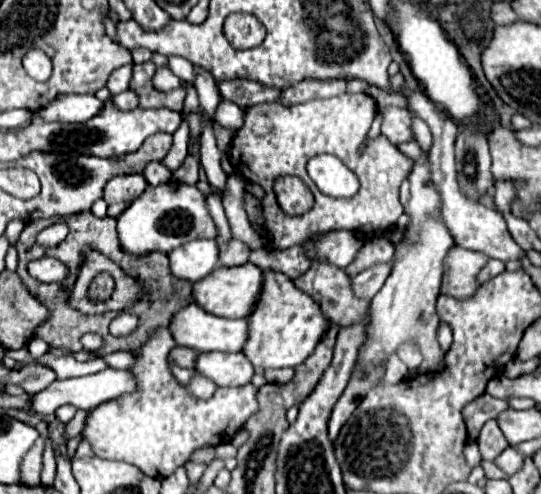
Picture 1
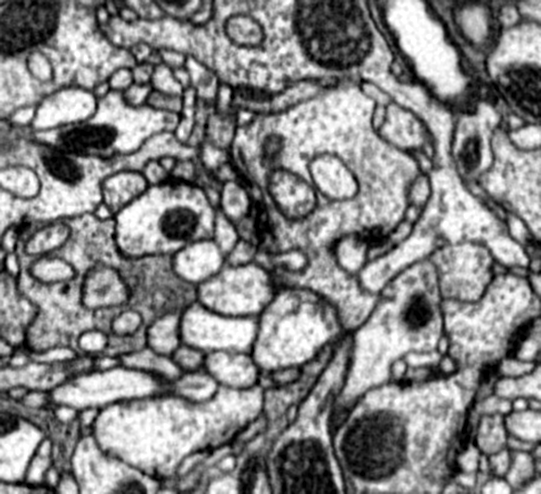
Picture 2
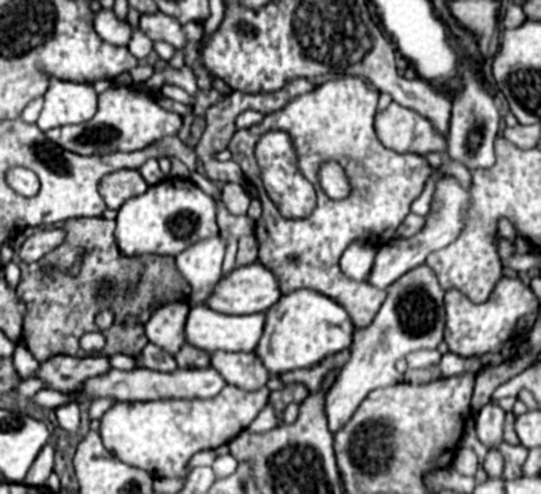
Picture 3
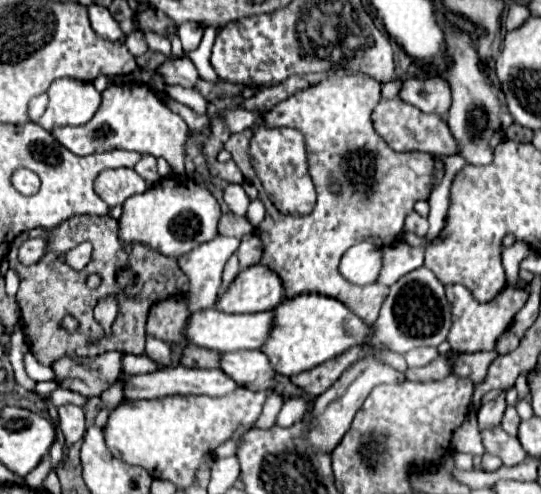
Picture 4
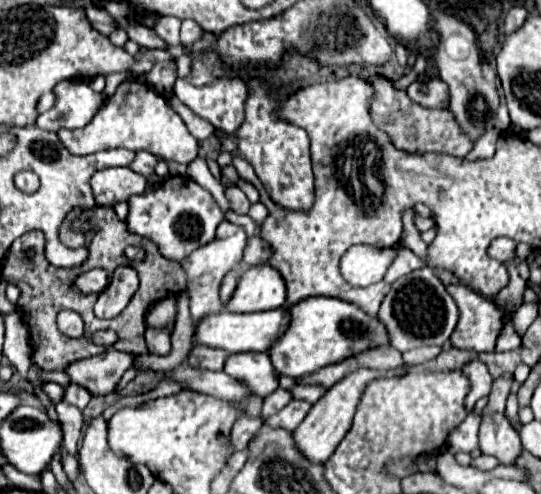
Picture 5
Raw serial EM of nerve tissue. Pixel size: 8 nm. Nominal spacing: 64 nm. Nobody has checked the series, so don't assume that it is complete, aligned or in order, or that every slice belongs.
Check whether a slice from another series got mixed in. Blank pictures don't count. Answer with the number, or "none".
none

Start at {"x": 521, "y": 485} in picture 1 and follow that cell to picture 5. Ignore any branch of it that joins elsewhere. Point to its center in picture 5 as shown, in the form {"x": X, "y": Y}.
{"x": 497, "y": 439}

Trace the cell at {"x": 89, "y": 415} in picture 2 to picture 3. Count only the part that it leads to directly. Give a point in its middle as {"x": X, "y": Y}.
{"x": 99, "y": 407}

